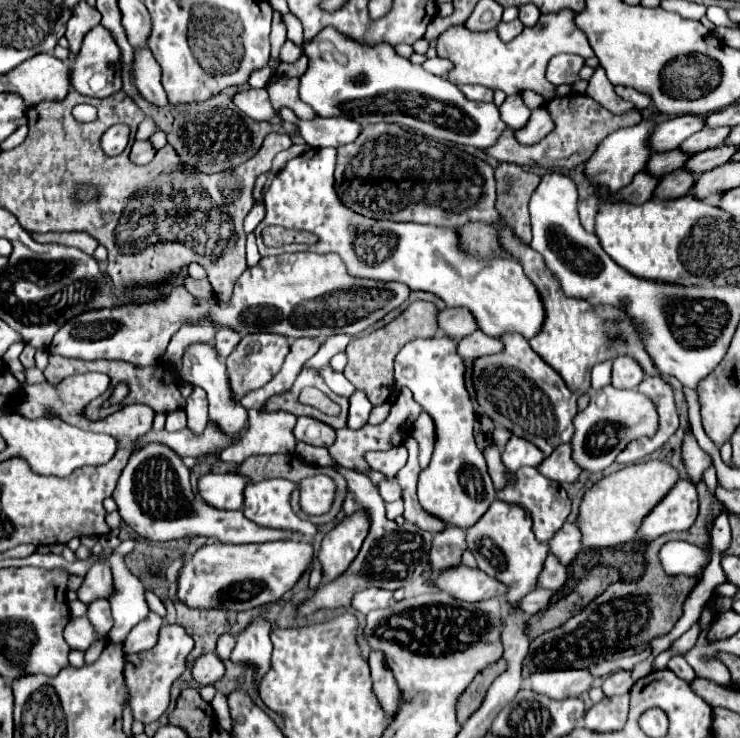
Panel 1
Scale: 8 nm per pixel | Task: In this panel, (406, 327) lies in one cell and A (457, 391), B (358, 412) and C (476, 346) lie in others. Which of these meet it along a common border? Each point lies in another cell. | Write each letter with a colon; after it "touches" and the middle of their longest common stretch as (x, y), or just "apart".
A: touches (401, 348)
B: touches (365, 395)
C: apart

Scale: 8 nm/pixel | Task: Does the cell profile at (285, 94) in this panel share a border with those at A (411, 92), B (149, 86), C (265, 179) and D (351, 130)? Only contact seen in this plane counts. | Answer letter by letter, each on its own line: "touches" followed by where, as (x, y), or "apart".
A: touches (304, 101)
B: apart
C: apart
D: touches (307, 119)

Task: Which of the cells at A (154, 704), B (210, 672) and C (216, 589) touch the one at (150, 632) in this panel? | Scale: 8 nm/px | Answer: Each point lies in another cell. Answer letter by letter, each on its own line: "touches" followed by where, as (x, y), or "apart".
A: touches (152, 647)
B: apart
C: apart

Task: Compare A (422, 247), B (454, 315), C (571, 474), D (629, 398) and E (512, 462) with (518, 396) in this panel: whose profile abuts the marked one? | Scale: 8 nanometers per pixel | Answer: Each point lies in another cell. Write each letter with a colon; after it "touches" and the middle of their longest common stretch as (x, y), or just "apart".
A: touches (516, 332)
B: apart
C: touches (556, 447)
D: touches (573, 427)
E: touches (530, 442)

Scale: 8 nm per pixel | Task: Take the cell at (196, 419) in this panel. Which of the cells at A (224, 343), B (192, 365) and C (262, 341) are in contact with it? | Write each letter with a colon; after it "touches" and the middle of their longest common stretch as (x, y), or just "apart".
A: apart
B: touches (206, 399)
C: apart

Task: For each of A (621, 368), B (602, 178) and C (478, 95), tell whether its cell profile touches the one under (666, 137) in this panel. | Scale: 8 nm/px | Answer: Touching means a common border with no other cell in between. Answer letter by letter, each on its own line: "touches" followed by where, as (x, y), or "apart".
A: apart
B: touches (647, 140)
C: apart

